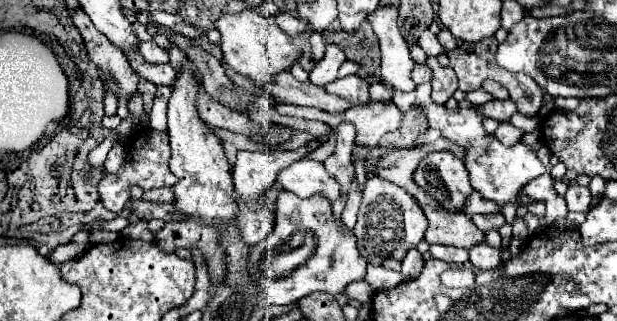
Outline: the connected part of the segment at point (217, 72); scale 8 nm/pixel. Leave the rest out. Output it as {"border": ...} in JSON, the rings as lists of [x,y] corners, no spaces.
{"border":[[[153,23],[147,25],[147,33],[149,33],[149,35],[163,33],[173,45],[177,45],[177,47],[187,55],[187,59],[193,61],[193,65],[197,65],[197,69],[201,69],[201,75],[205,77],[203,89],[205,89],[209,95],[213,95],[215,99],[217,99],[217,85],[227,85],[227,83],[231,83],[229,77],[225,75],[223,65],[221,65],[213,55],[209,55],[205,49],[193,45],[193,41],[189,41],[187,37],[183,37],[183,35],[171,31],[171,29],[167,29],[167,27],[153,25]]]}

